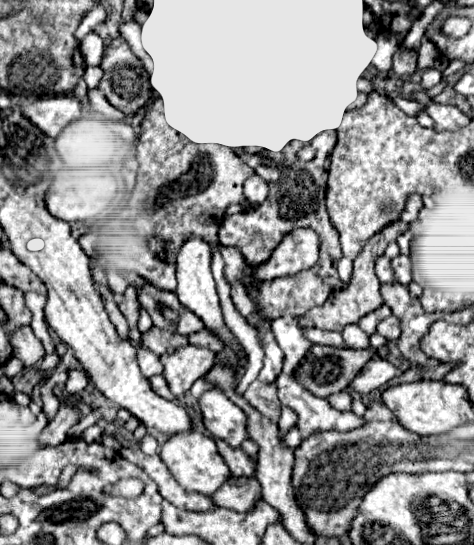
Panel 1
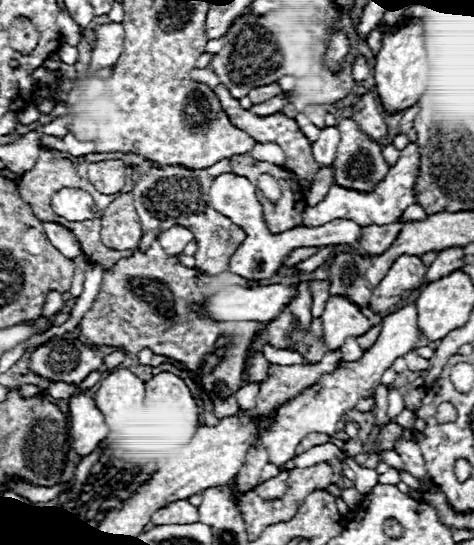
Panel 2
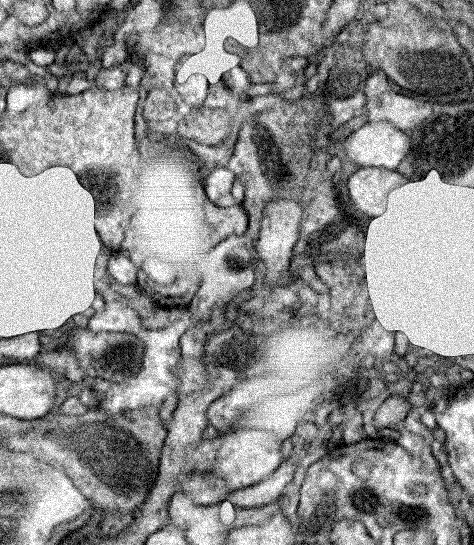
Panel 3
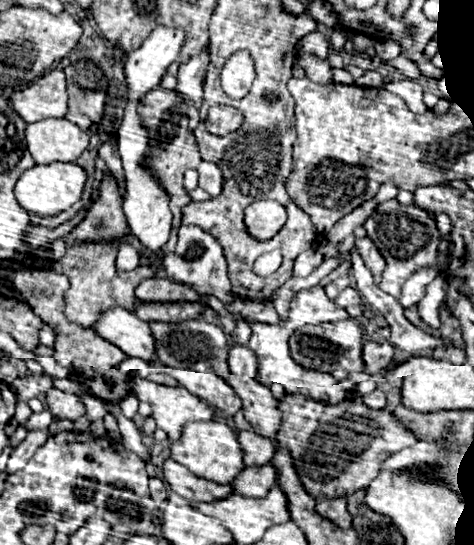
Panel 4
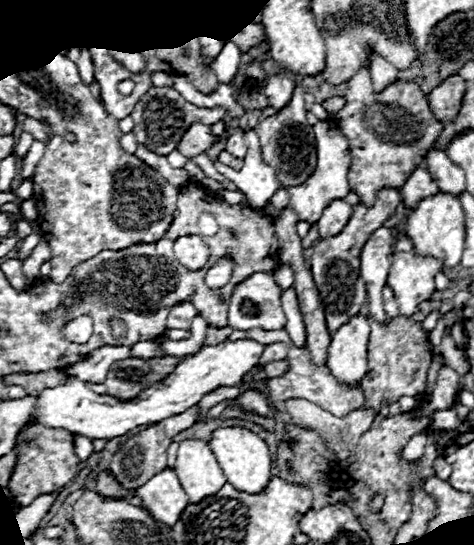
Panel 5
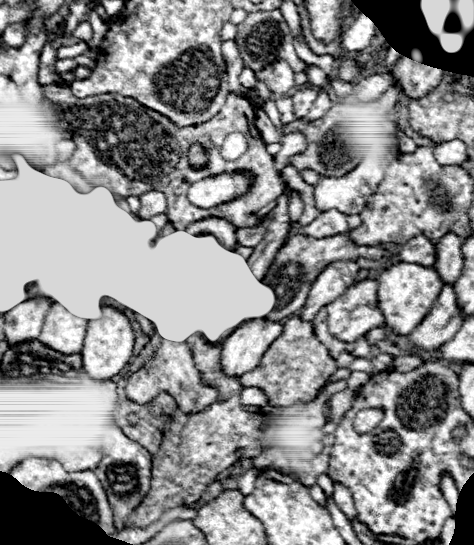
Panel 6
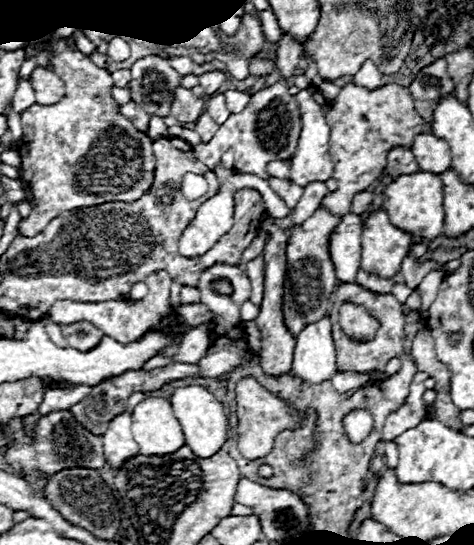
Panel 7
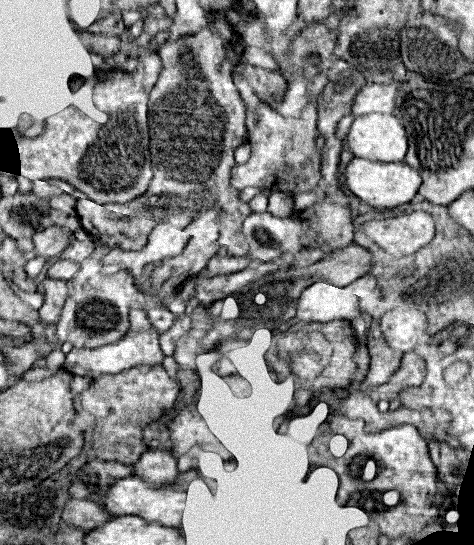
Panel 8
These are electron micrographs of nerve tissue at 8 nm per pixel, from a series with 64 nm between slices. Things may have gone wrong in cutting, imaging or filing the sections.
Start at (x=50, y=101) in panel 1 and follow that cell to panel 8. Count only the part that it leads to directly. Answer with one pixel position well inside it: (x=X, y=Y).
(x=378, y=99)

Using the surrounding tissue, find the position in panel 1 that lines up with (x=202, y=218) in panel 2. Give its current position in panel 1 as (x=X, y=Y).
(x=276, y=216)

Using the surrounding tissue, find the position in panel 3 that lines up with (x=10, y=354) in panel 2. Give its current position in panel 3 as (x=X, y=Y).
(x=347, y=28)

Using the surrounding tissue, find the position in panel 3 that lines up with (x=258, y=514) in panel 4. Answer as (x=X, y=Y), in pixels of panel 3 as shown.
(x=191, y=522)

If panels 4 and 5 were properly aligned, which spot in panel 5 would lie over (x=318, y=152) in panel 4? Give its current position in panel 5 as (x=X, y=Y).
(x=113, y=225)

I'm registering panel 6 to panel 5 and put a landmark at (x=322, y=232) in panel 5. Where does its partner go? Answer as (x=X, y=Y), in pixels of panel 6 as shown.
(x=312, y=228)

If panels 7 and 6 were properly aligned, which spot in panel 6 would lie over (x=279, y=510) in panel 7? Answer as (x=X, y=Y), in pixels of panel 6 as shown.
(x=121, y=461)

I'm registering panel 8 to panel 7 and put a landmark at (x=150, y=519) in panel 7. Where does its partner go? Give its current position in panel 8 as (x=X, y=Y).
(x=467, y=107)

